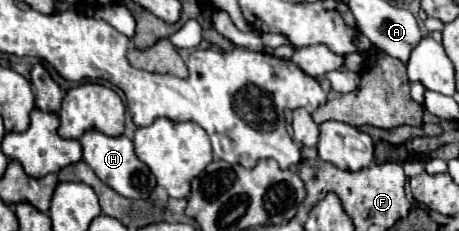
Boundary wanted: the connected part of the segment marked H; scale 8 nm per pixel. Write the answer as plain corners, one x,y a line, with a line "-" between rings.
87,131
79,137
79,143
83,147
83,161
93,169
93,173
111,189
115,189
119,195
127,199
147,199
155,189
155,177
149,171
149,167
137,159
133,141
125,135
119,137
107,137
99,131

